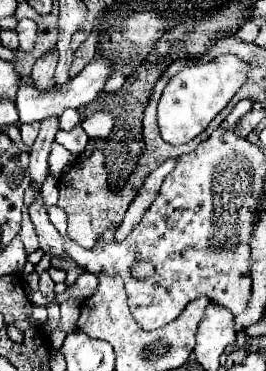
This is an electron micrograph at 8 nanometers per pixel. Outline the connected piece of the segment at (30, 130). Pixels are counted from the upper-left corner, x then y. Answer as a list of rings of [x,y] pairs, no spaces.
[[[38,123],[22,125],[22,127],[20,127],[22,143],[24,143],[24,145],[32,145],[32,143],[34,143],[34,139],[36,139],[36,135],[38,135],[38,129],[40,129],[40,125],[38,125]]]

